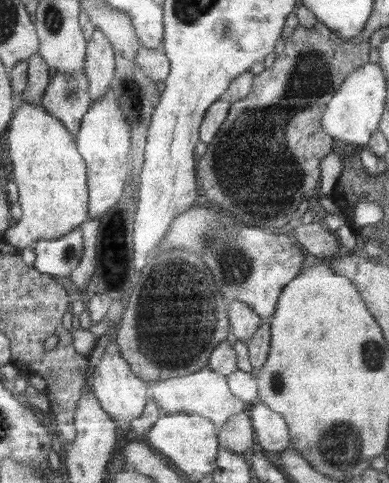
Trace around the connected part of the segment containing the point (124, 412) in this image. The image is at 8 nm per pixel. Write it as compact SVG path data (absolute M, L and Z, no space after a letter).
M117 341L108 346L104 358L96 367L92 386L96 391L96 396L100 399L100 404L119 423L133 424L137 418L145 413L145 409L148 409L148 403L152 400L149 382L133 371L131 364L124 358Z

